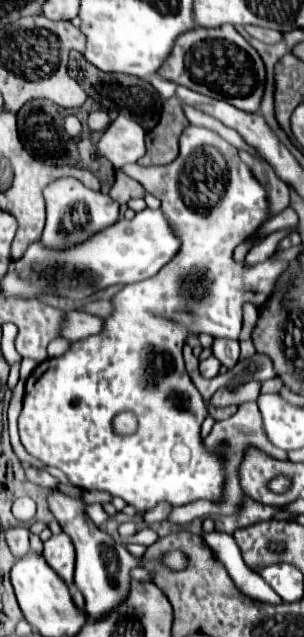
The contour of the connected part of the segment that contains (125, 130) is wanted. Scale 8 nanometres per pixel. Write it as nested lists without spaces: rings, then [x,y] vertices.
[[[119,115],[97,143],[97,151],[107,157],[115,169],[135,163],[145,155],[145,129],[123,115]]]

